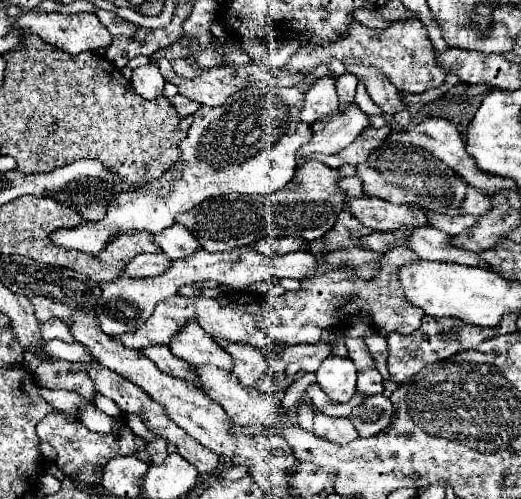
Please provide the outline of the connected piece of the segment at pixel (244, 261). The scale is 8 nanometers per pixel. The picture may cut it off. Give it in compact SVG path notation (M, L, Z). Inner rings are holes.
M245 247L245 249L233 249L233 251L225 251L225 253L209 253L209 251L197 251L193 257L189 259L181 259L181 261L171 261L171 267L157 275L157 277L145 277L145 279L131 279L131 277L117 277L115 281L109 283L101 283L101 297L95 309L95 315L101 323L101 329L107 335L123 335L123 333L131 333L135 331L139 325L143 325L143 321L147 321L155 309L155 305L159 301L165 301L169 297L173 297L177 293L179 287L183 285L191 285L197 281L205 281L205 279L213 279L217 283L225 283L231 285L237 291L245 291L249 289L251 283L257 283L261 279L267 277L293 277L293 279L307 279L311 275L315 275L317 269L317 261L315 257L309 257L309 253L303 251L295 251L289 255L281 255L281 257L265 257L259 251L255 251L253 247Z

